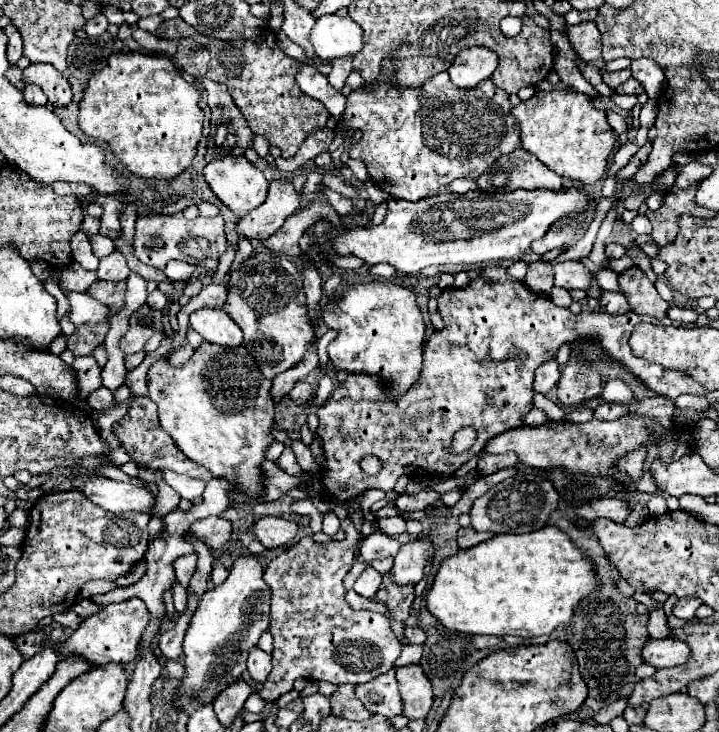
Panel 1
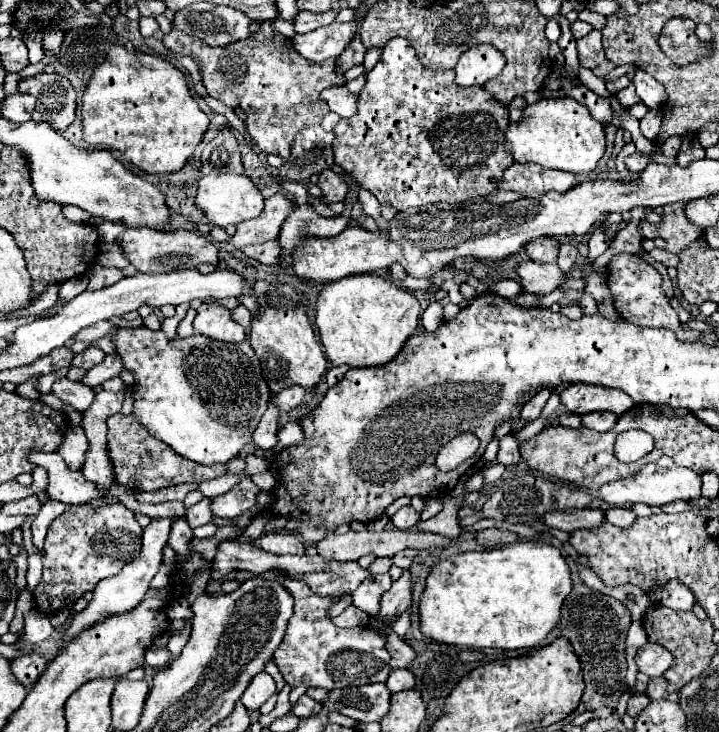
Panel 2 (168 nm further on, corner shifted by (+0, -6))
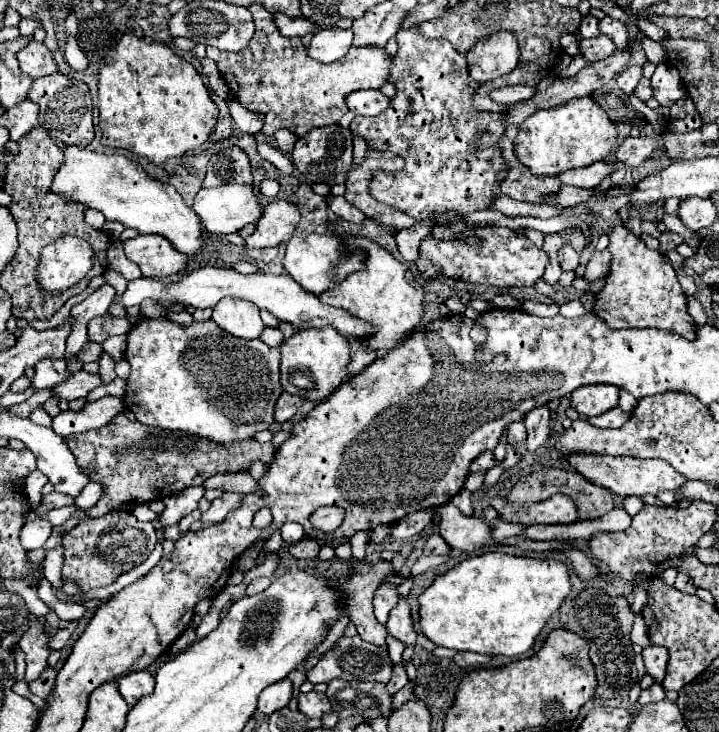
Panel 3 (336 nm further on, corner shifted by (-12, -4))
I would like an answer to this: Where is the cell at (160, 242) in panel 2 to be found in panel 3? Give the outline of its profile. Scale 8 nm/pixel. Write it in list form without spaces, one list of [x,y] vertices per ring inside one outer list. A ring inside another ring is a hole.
[[[138,235],[124,241],[126,257],[136,263],[144,277],[168,277],[184,271],[188,255],[176,251],[162,235]]]

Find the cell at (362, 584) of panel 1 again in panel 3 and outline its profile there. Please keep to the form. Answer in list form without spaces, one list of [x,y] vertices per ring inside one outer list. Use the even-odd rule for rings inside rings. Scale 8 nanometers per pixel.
[[[380,585],[376,589],[376,595],[374,595],[374,615],[380,623],[386,623],[388,621],[388,613],[396,607],[396,601],[398,601],[398,593],[396,593],[396,587],[394,585]]]

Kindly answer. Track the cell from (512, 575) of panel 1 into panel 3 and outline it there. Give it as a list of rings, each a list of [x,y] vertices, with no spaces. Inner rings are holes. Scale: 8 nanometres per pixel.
[[[482,553],[460,561],[418,597],[422,633],[436,645],[482,655],[526,653],[550,615],[570,593],[568,569],[560,561]]]

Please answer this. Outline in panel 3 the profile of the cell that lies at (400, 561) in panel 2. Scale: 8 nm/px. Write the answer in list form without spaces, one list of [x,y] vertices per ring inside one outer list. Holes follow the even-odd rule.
[[[432,533],[424,545],[424,555],[448,555],[452,549],[438,533]]]

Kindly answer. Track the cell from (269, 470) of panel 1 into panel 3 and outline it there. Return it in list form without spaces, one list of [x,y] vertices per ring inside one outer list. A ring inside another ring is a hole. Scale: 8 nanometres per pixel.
[[[224,493],[222,497],[218,497],[218,499],[212,501],[210,509],[206,513],[202,513],[202,519],[200,521],[204,525],[206,523],[208,525],[214,525],[214,523],[222,521],[228,515],[228,511],[232,511],[234,507],[238,507],[242,503],[242,499],[244,499],[244,495],[240,495],[240,493]]]

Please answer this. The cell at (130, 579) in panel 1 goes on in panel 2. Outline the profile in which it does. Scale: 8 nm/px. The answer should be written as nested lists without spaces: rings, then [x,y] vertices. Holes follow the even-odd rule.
[[[156,519],[156,521],[152,521],[152,523],[144,529],[140,555],[138,555],[132,563],[124,565],[124,569],[122,569],[118,575],[106,577],[104,581],[100,581],[100,585],[96,585],[96,589],[94,589],[94,597],[92,597],[92,601],[88,603],[88,607],[86,607],[84,611],[80,611],[80,613],[72,613],[72,615],[70,615],[72,621],[70,621],[70,625],[68,625],[68,631],[64,633],[64,639],[66,639],[66,641],[74,639],[80,631],[92,627],[94,623],[98,623],[98,621],[102,621],[102,619],[108,619],[108,617],[112,617],[112,615],[128,613],[128,611],[132,611],[136,605],[140,605],[140,601],[144,599],[144,595],[146,595],[146,591],[148,591],[148,587],[150,587],[152,577],[154,577],[154,575],[158,573],[158,569],[160,569],[162,549],[164,549],[164,545],[166,545],[166,541],[168,541],[170,523],[172,523],[170,519]]]

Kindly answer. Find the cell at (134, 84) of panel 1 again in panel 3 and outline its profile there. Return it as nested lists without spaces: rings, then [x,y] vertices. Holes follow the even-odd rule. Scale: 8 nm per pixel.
[[[124,35],[104,57],[98,79],[98,111],[102,145],[128,149],[156,165],[162,165],[166,159],[178,157],[188,149],[200,147],[212,133],[218,119],[218,107],[210,99],[202,75],[194,69],[194,65],[180,59],[168,45],[156,41],[146,43],[136,35]]]

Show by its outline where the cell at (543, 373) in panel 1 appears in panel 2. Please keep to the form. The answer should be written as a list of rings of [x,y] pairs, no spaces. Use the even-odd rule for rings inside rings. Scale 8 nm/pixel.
[[[540,389],[540,393],[536,393],[536,397],[532,397],[532,399],[524,405],[524,409],[522,409],[522,413],[520,413],[520,419],[522,419],[522,421],[534,421],[534,419],[542,413],[548,397],[550,397],[550,389]]]

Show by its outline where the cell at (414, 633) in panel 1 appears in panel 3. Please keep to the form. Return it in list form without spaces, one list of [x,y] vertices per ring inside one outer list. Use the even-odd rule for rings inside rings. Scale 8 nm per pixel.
[[[394,665],[392,677],[390,677],[390,681],[386,683],[388,693],[390,693],[390,695],[396,695],[406,683],[408,683],[408,677],[406,677],[406,669],[404,669],[404,665]]]

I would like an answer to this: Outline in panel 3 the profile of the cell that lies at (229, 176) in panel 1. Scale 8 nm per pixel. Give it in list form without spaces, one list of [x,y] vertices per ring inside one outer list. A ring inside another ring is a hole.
[[[220,185],[216,189],[200,189],[192,203],[192,209],[200,217],[204,229],[212,235],[238,233],[244,225],[256,223],[262,217],[260,203],[250,185]]]

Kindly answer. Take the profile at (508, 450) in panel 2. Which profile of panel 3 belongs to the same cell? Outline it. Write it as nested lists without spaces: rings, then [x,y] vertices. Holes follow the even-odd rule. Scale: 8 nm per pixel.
[[[524,421],[510,423],[510,425],[506,427],[506,439],[508,439],[508,443],[512,443],[512,445],[520,445],[520,443],[526,439],[526,425],[524,425]]]

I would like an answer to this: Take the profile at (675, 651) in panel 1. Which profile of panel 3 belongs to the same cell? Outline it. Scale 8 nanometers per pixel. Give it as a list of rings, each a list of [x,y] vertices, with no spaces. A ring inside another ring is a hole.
[[[650,645],[642,651],[642,657],[644,657],[644,663],[646,663],[648,675],[656,683],[662,683],[662,679],[666,675],[666,665],[668,665],[668,649],[658,647],[658,645]]]

